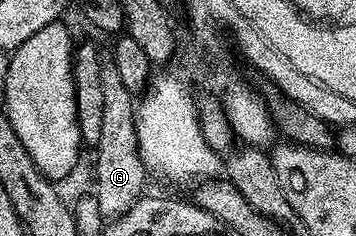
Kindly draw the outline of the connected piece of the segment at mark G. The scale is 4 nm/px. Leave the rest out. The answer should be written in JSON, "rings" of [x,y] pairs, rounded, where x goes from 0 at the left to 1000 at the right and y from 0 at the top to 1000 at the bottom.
{"rings":[[[315,271],[289,275],[281,343],[284,386],[292,390],[289,525],[281,593],[270,614],[275,674],[264,686],[258,822],[275,843],[289,928],[317,932],[368,890],[413,818],[416,708],[399,691],[399,665],[388,657],[388,581],[376,521],[379,403],[348,373],[348,352]]]}

